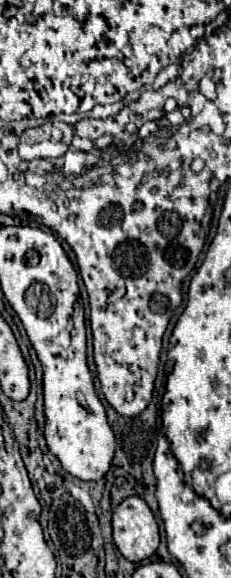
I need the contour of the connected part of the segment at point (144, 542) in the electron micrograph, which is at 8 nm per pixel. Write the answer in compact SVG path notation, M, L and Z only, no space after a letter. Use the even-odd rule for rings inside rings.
M128 496L120 502L112 516L114 542L120 554L132 562L150 558L158 544L158 522L140 496Z

